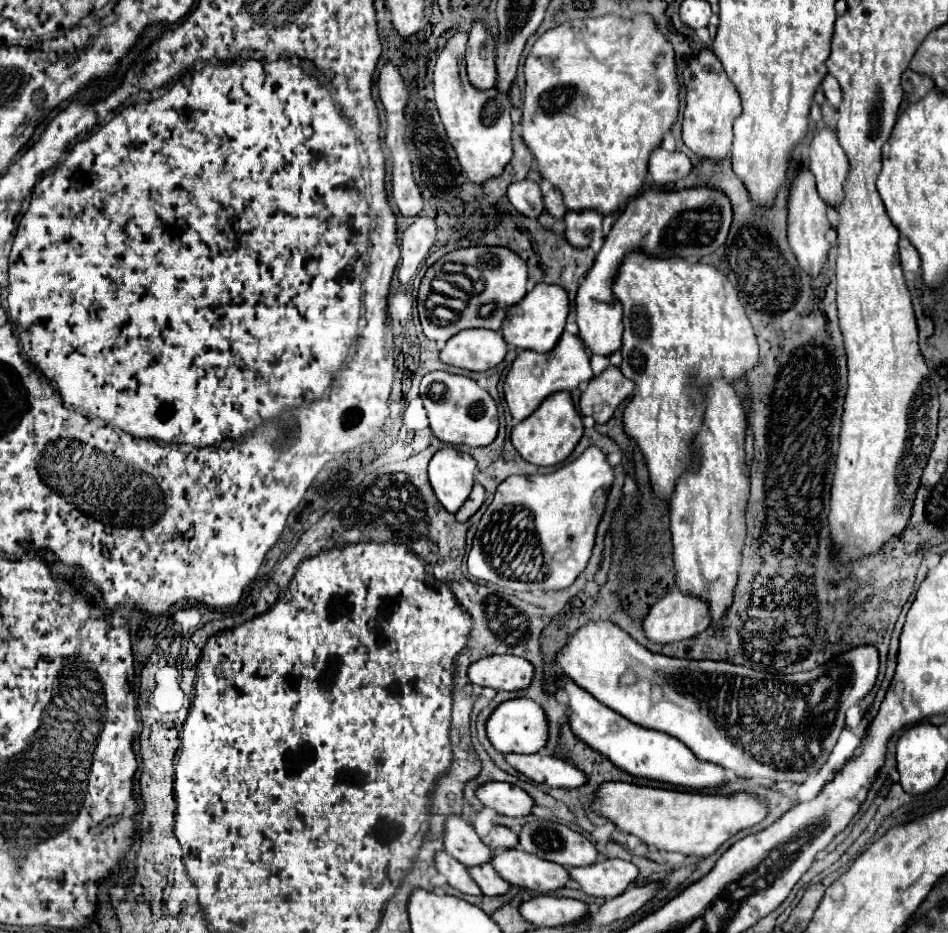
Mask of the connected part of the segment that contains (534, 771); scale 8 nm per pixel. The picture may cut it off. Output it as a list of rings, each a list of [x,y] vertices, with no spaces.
[[[506,755],[508,763],[530,777],[536,783],[544,783],[548,787],[558,789],[576,789],[588,783],[588,775],[580,771],[576,765],[560,759],[560,757],[546,757],[546,755]]]

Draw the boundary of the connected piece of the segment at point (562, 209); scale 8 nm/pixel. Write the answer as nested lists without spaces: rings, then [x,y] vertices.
[[[550,189],[546,195],[544,195],[544,205],[546,205],[546,211],[554,217],[554,219],[562,219],[566,215],[566,205],[562,203],[562,193],[558,189]]]

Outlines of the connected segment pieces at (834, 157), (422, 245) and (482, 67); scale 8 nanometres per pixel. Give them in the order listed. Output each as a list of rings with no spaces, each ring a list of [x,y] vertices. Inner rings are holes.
[[[818,127],[812,135],[810,143],[810,171],[816,177],[816,187],[820,197],[832,205],[838,207],[842,201],[842,185],[848,173],[848,159],[844,149],[838,143],[836,131],[830,127]]]
[[[418,217],[404,233],[400,241],[400,265],[398,265],[398,279],[402,285],[406,285],[414,273],[418,271],[418,265],[426,259],[432,243],[436,239],[436,223],[430,217]]]
[[[474,23],[466,47],[468,79],[470,83],[484,91],[496,85],[496,65],[494,65],[494,39],[486,31],[484,23]]]

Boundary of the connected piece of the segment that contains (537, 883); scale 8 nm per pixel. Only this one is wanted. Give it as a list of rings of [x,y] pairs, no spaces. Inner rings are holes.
[[[522,849],[496,851],[492,857],[492,867],[508,883],[534,891],[538,895],[562,889],[570,883],[566,867],[542,861],[540,857],[524,853]]]

